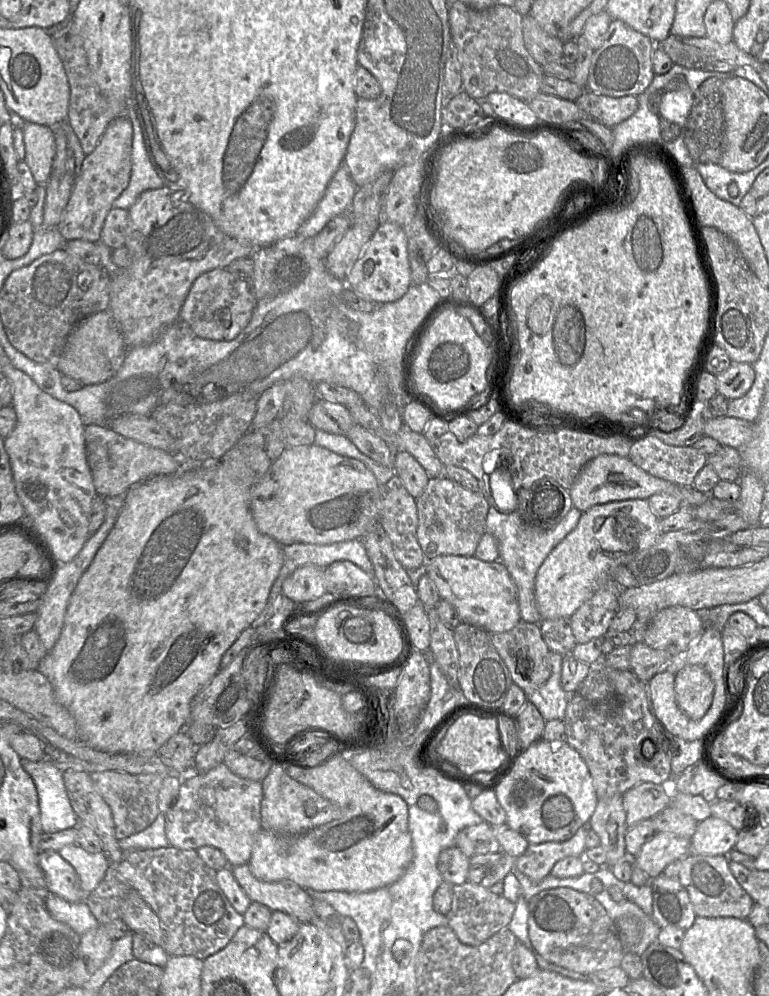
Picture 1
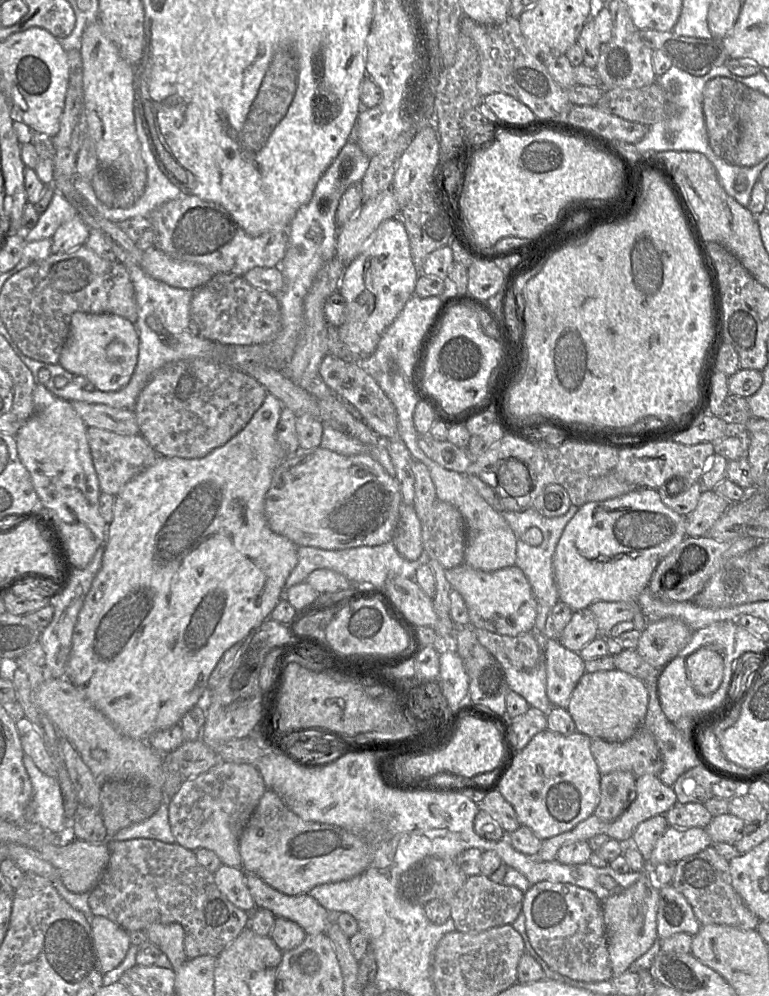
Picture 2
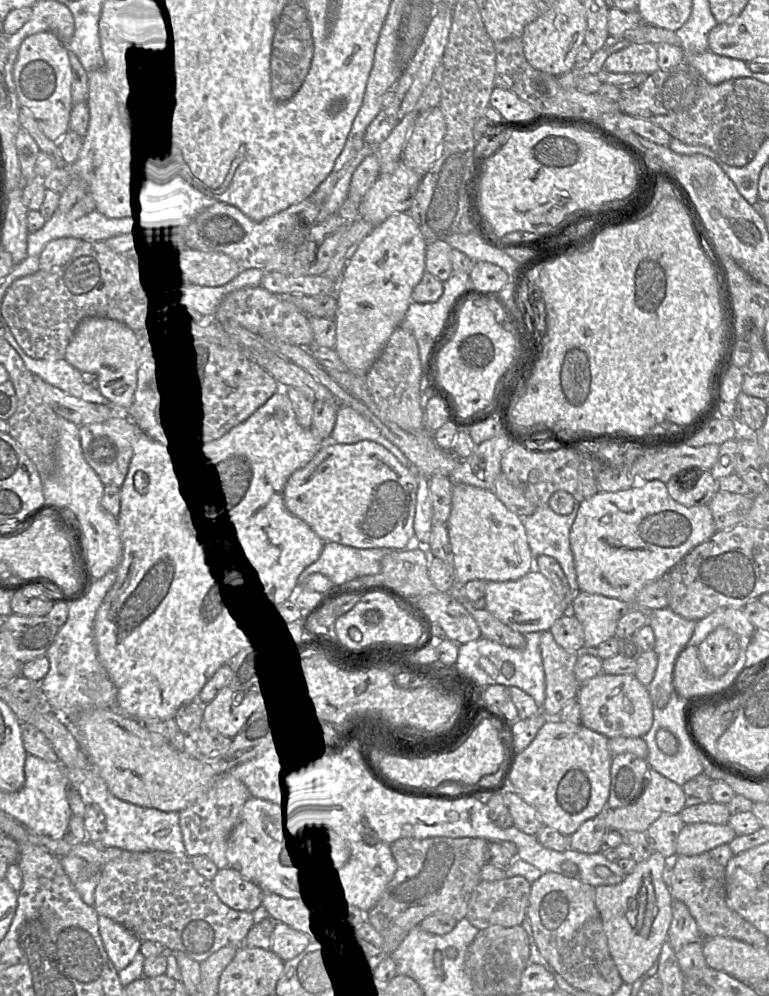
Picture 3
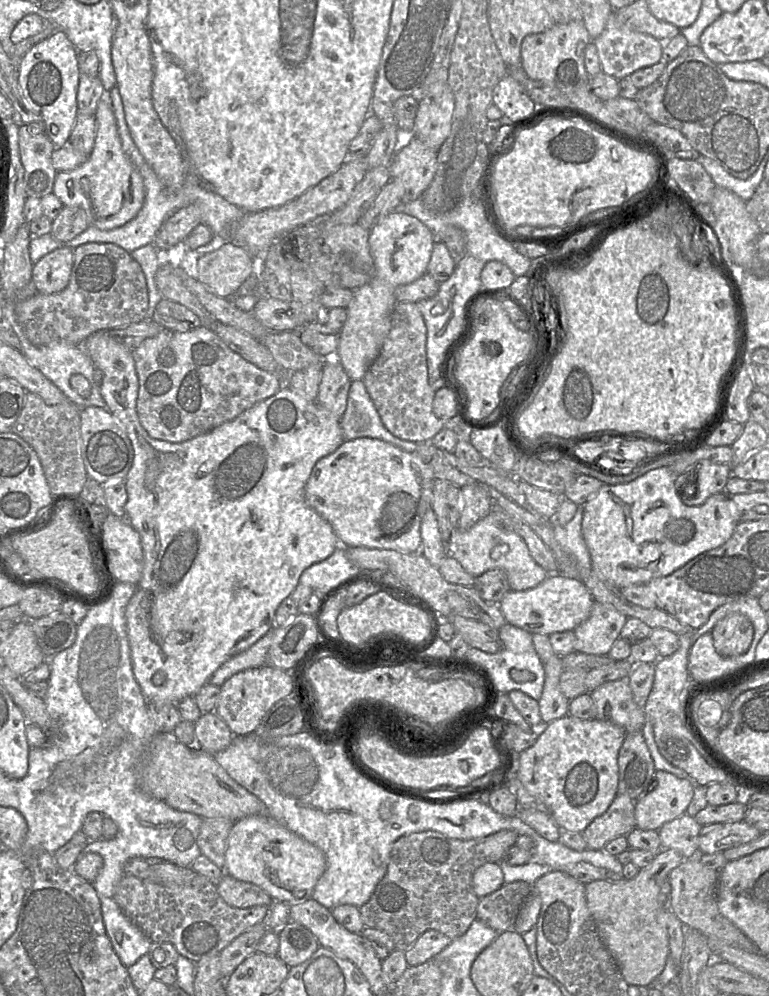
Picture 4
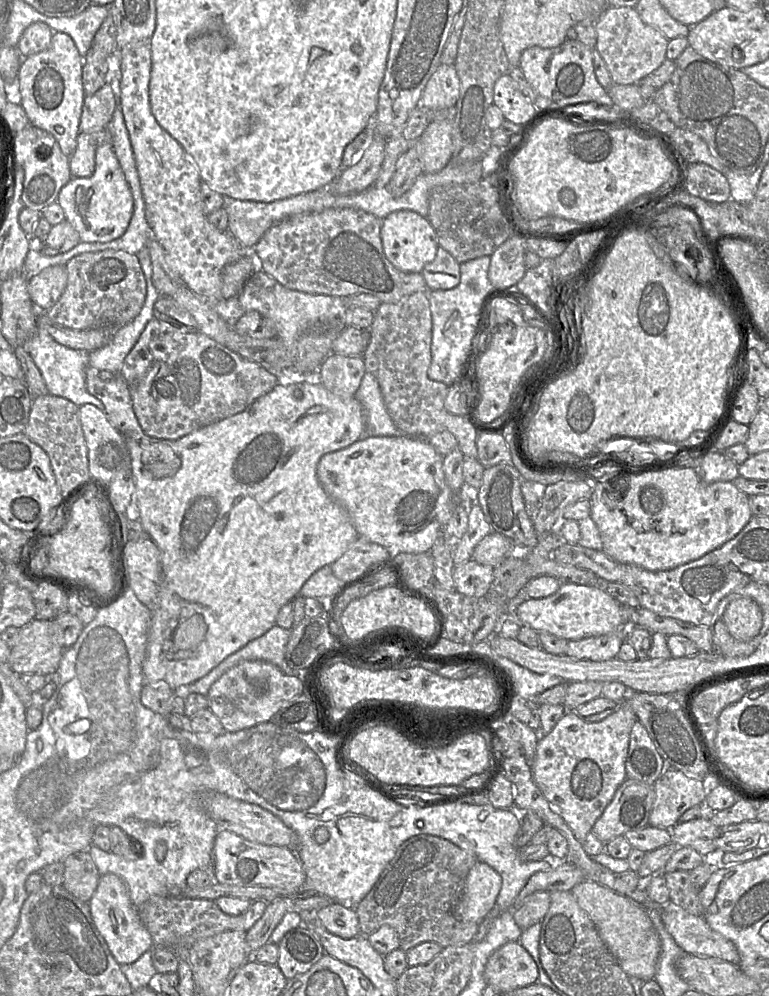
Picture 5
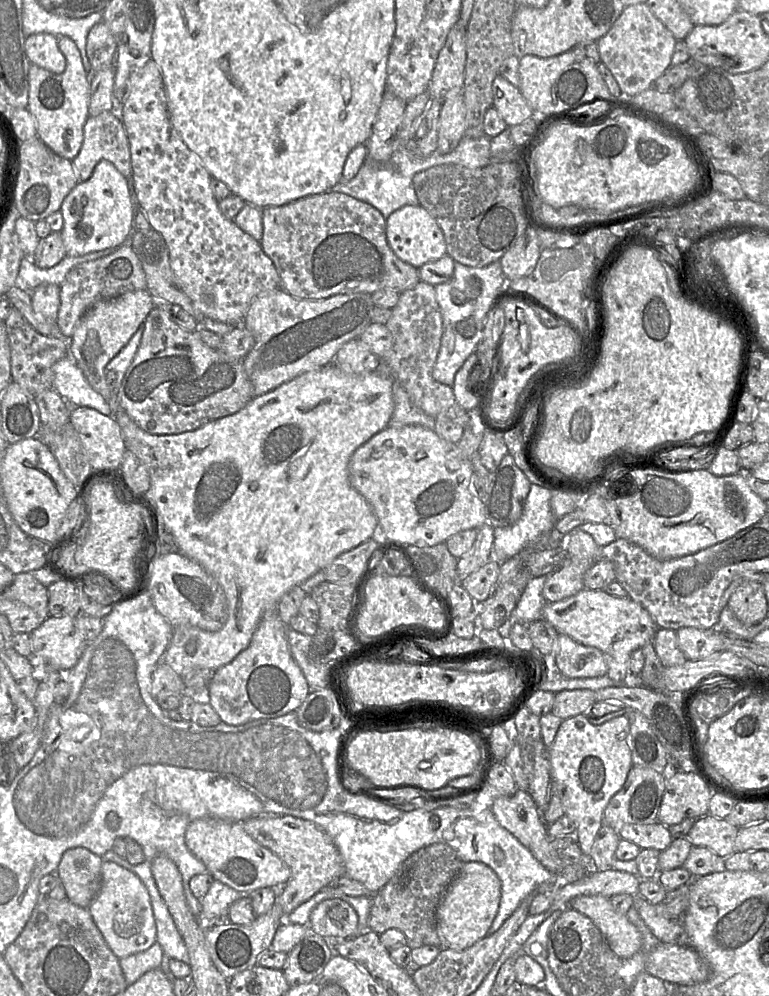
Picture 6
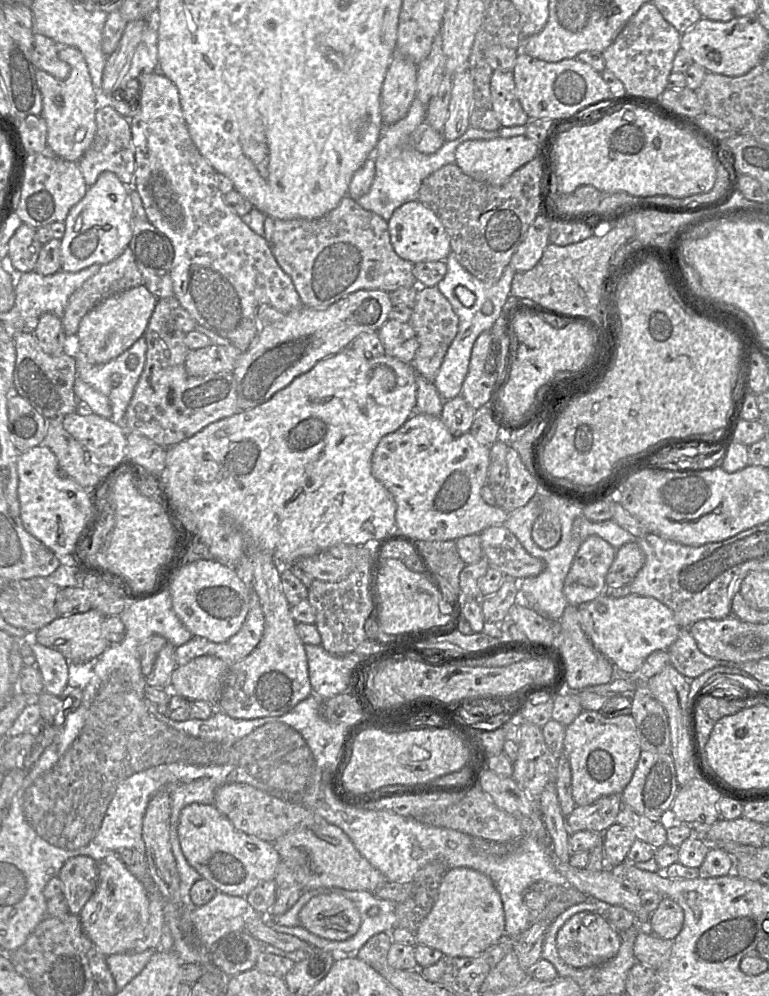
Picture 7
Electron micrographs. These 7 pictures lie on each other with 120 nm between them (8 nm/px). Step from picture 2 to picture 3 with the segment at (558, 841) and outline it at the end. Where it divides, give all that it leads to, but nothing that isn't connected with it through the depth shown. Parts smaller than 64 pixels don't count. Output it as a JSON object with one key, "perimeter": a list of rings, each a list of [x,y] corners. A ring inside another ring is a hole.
{"perimeter":[[[651,768],[647,775],[645,791],[643,795],[638,798],[642,788],[643,784],[640,785],[636,793],[636,800],[628,806],[604,809],[604,821],[608,831],[617,831],[621,834],[646,832],[649,826],[661,815],[679,814],[685,808],[685,794],[682,786]]]}

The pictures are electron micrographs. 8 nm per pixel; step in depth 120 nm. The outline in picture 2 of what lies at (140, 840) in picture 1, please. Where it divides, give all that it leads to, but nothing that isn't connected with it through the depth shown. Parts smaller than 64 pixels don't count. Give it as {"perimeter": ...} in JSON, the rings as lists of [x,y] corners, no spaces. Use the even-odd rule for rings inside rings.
{"perimeter":[[[161,803],[156,813],[150,818],[119,830],[110,840],[127,841],[144,838],[175,844],[176,840],[169,824],[168,808],[169,803]]]}

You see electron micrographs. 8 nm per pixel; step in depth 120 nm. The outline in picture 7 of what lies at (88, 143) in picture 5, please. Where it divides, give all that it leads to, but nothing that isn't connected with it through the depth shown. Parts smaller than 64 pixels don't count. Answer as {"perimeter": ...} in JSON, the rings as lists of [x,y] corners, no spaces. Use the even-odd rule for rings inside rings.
{"perimeter":[[[101,103],[95,114],[96,134],[89,149],[77,162],[88,187],[95,184],[99,175],[110,171],[127,187],[133,187],[135,155],[130,121],[121,116],[110,104]]]}

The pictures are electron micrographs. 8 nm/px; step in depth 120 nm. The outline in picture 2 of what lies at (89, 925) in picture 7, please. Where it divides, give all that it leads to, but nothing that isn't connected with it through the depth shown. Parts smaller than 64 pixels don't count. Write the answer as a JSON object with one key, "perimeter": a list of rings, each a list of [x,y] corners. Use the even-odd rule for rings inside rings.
{"perimeter":[[[93,916],[90,925],[104,974],[116,968],[123,961],[131,946],[131,941],[126,930],[105,917]]]}

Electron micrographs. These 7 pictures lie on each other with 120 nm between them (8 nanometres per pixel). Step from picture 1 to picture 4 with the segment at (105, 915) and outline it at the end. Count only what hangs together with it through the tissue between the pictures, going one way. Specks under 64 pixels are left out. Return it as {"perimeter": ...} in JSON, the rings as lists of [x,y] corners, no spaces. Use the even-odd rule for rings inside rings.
{"perimeter":[[[125,875],[117,884],[113,900],[124,915],[152,942],[172,944],[193,962],[220,954],[236,937],[263,922],[268,906],[236,908],[228,905],[217,891],[216,881],[197,875],[184,885],[165,886]]]}

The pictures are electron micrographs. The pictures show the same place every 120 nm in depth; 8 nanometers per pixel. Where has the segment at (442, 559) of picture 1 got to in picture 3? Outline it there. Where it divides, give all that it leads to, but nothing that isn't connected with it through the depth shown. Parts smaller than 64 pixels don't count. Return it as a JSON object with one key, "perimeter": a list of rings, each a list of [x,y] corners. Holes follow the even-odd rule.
{"perimeter":[[[535,569],[515,581],[487,582],[485,609],[499,621],[523,635],[549,631],[553,623],[567,613],[563,612],[563,603],[551,582]]]}

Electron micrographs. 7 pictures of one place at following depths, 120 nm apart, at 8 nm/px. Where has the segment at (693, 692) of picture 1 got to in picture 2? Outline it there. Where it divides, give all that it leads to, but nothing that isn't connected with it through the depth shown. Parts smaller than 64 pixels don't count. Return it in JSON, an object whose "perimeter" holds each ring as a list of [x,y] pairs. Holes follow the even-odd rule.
{"perimeter":[[[702,646],[686,658],[688,680],[696,693],[712,695],[718,690],[724,676],[724,659],[711,646]]]}

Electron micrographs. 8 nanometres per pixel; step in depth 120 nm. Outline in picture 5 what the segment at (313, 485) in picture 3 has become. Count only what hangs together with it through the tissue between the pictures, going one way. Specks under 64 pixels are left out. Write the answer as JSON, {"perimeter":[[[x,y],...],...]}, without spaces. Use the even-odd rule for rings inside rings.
{"perimeter":[[[378,436],[360,438],[346,448],[327,453],[320,458],[316,469],[318,481],[325,492],[346,509],[359,537],[364,537],[371,542],[384,546],[389,551],[422,553],[428,551],[438,534],[444,531],[446,523],[449,521],[458,505],[464,504],[470,511],[472,502],[475,501],[475,491],[477,489],[469,488],[469,486],[464,483],[460,490],[456,492],[447,485],[443,472],[443,461],[445,456],[437,452],[435,447],[430,444],[429,438],[430,437],[426,436]]]}

